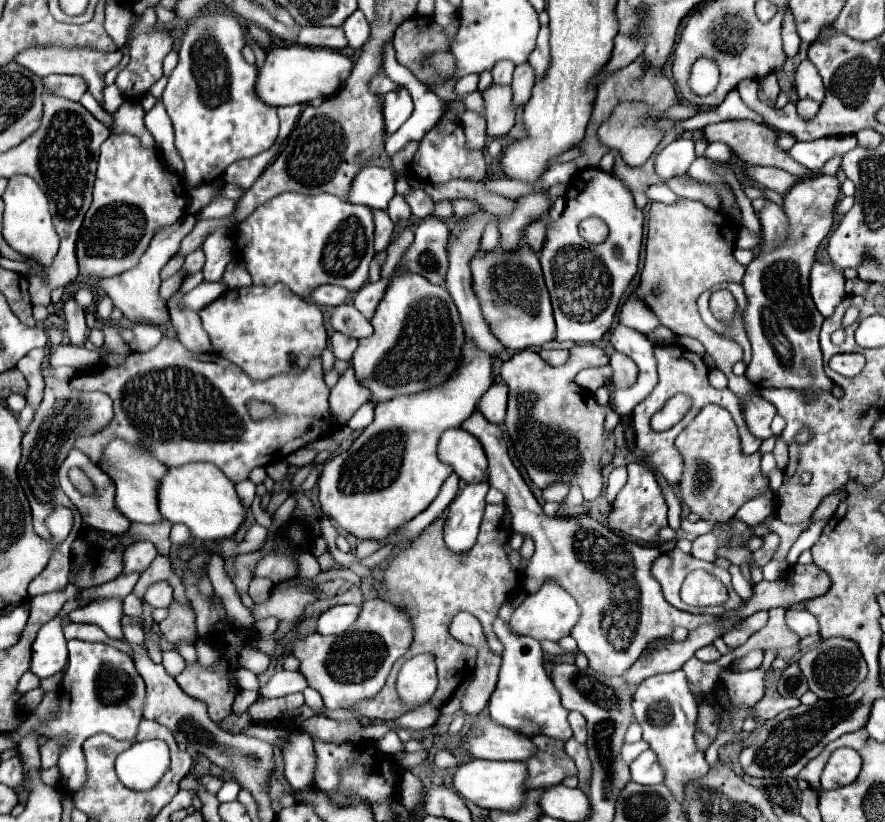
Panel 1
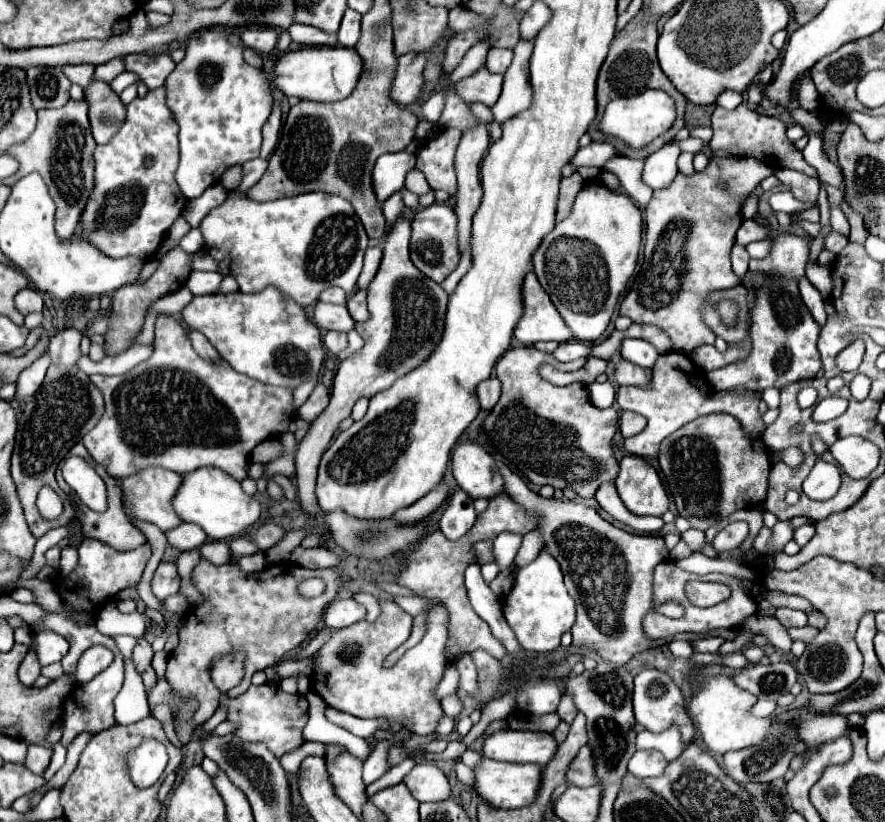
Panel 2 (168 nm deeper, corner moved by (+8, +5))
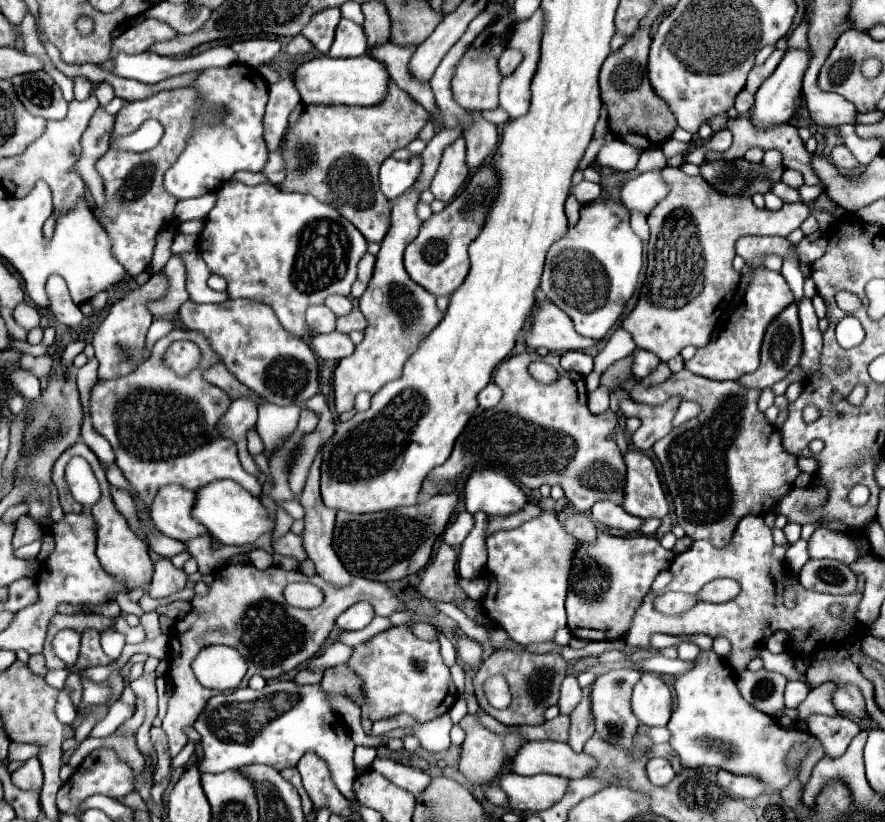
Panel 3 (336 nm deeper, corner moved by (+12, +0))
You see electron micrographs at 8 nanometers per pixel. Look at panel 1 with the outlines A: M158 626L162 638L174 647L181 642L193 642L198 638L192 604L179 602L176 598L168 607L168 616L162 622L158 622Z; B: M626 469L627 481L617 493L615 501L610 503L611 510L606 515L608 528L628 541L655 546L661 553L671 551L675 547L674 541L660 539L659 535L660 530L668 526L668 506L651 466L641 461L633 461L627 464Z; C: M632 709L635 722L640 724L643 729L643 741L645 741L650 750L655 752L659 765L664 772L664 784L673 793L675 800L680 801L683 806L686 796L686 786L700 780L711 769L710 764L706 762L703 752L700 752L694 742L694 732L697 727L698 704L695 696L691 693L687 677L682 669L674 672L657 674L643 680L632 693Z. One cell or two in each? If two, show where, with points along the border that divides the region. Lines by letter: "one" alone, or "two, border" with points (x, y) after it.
A: one
B: one
C: one

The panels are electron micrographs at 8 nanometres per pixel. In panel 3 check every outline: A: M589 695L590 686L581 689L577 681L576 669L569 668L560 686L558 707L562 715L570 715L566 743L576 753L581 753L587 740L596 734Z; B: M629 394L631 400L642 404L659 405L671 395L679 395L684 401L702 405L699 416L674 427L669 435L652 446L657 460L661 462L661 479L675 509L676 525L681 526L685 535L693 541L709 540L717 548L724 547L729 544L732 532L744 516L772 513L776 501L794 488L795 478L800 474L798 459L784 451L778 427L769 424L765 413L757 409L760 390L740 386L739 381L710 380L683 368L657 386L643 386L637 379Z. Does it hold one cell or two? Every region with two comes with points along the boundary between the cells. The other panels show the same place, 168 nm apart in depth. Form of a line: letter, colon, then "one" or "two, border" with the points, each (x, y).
A: two, border (582, 689), (582, 697), (570, 715)
B: one

